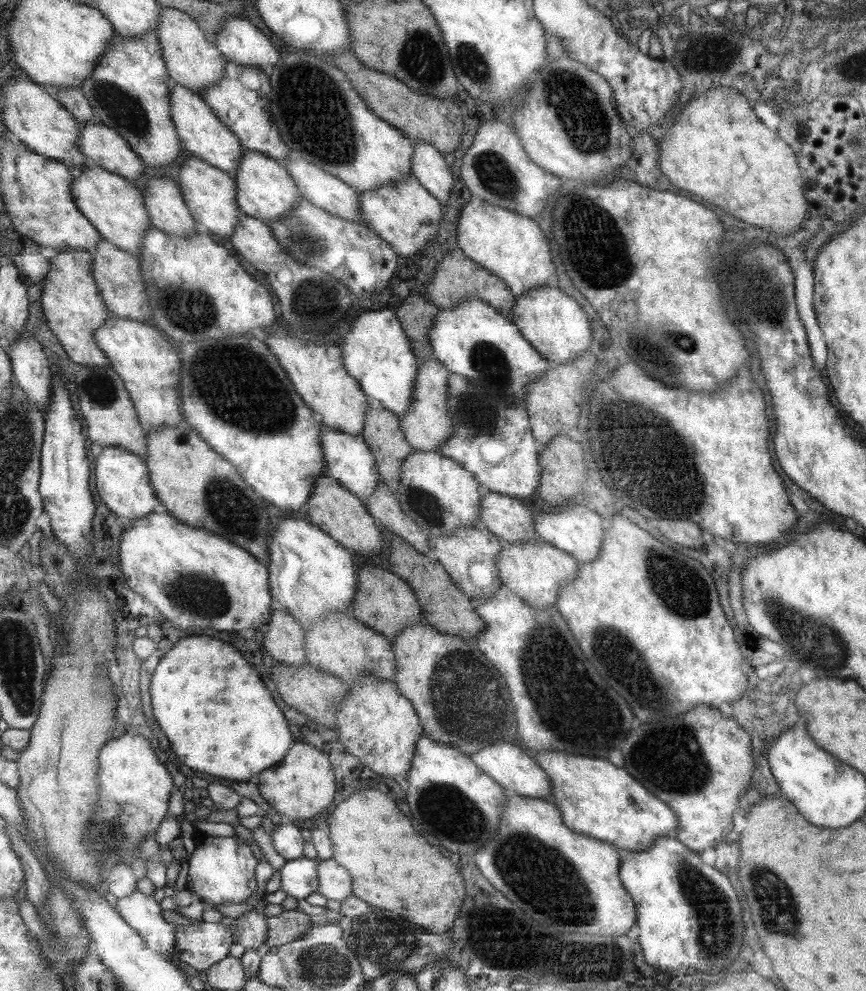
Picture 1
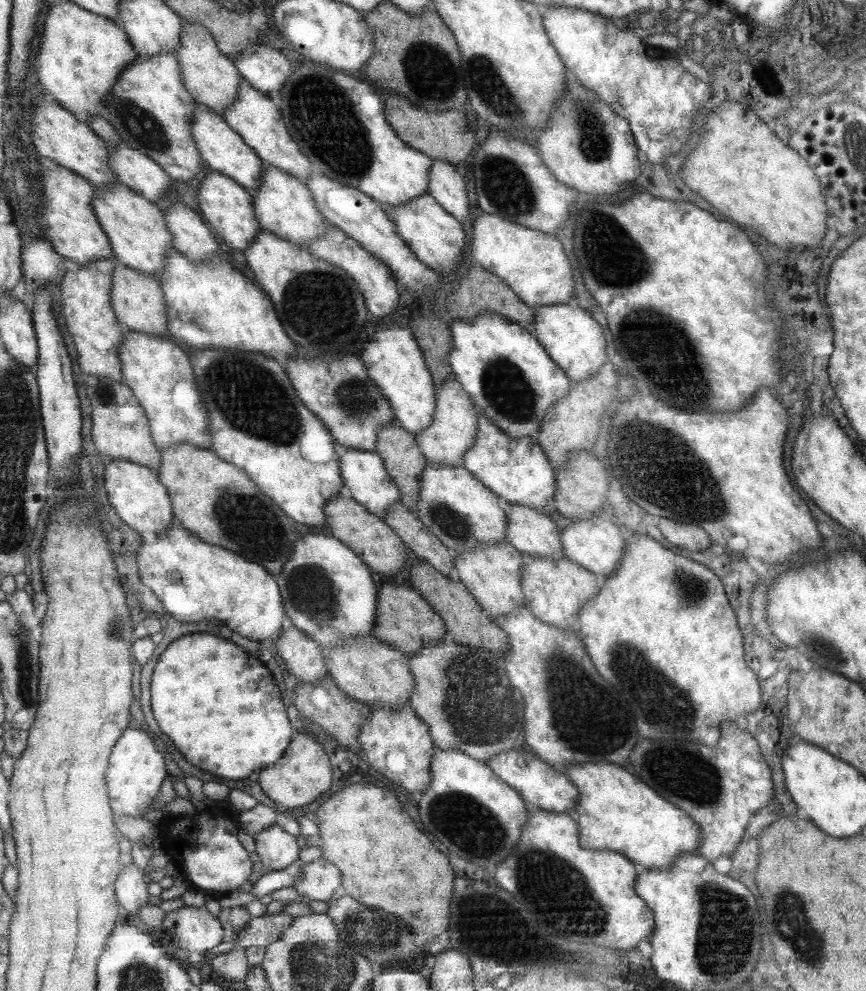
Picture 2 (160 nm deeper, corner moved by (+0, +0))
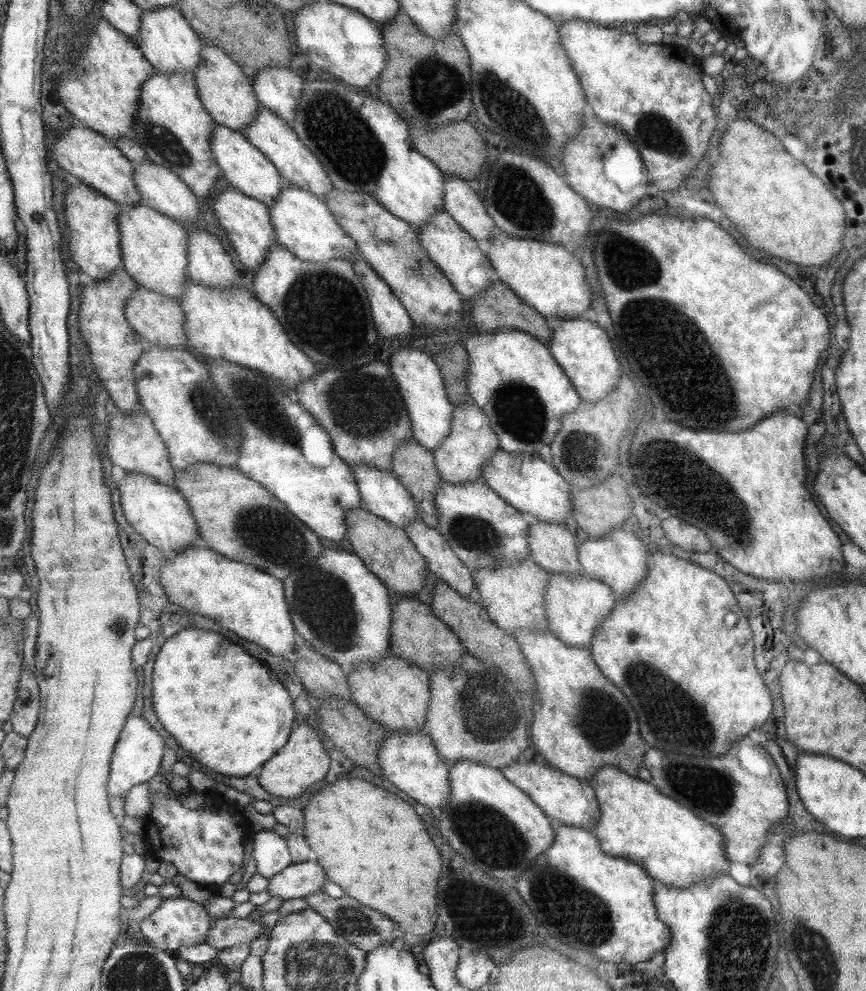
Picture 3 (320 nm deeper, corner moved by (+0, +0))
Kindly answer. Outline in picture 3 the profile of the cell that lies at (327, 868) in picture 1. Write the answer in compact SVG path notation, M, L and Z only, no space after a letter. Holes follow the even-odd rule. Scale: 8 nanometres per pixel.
M317 860L293 864L271 879L271 890L268 894L283 901L305 899L306 896L323 890L327 877L325 868Z

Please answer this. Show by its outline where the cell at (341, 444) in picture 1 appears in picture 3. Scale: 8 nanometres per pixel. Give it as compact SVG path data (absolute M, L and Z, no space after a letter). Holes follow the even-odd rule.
M366 464L355 466L353 472L360 484L363 509L402 529L421 519L411 491L395 472L383 472Z

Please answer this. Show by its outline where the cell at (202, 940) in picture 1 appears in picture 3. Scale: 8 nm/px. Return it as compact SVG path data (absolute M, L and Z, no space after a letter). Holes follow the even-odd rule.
M187 897L163 898L159 910L155 910L143 923L140 924L141 933L145 941L162 951L176 953L181 947L205 944L209 929L213 928L215 919L207 913L205 907Z

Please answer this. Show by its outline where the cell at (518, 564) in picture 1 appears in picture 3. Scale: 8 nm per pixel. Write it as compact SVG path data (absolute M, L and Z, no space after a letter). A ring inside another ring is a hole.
M547 572L547 574L550 578L544 599L548 620L547 630L565 646L577 649L590 648L589 643L593 639L594 632L612 614L613 607L617 603L617 596L609 585L584 573L578 576L563 576L552 572Z

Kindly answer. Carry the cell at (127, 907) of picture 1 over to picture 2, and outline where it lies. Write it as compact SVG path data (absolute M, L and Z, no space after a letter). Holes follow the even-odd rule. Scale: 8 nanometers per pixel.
M137 864L125 865L116 881L117 899L128 912L129 918L136 921L139 908L149 902L145 872Z

